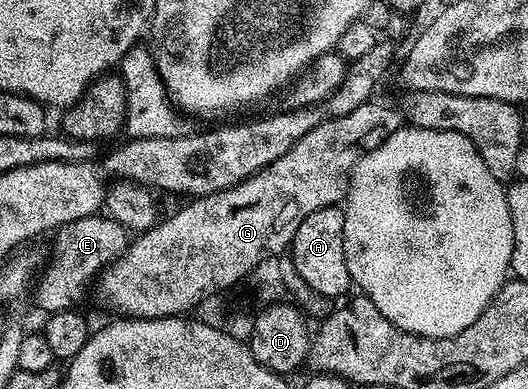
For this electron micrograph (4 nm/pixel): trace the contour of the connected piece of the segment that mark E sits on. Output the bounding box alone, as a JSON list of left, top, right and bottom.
[36,215,128,311]

